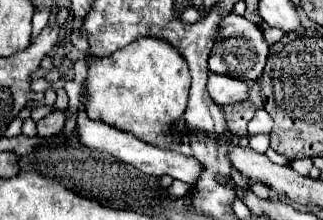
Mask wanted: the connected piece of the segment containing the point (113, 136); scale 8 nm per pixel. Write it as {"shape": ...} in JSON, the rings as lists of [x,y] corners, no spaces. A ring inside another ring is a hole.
{"shape":[[[85,111],[77,113],[75,135],[77,135],[77,139],[79,139],[81,145],[85,145],[89,149],[95,149],[95,151],[105,151],[105,153],[117,157],[121,163],[133,165],[139,171],[143,171],[147,175],[153,175],[153,177],[171,175],[173,179],[179,179],[179,181],[191,185],[193,181],[197,181],[197,177],[201,173],[201,165],[199,165],[199,161],[195,157],[185,157],[183,153],[179,153],[175,149],[163,149],[163,147],[157,147],[157,145],[149,145],[149,143],[137,139],[131,133],[125,133],[125,131],[119,131],[119,129],[107,125],[105,121],[93,121],[93,119],[89,119],[85,115]]]}

